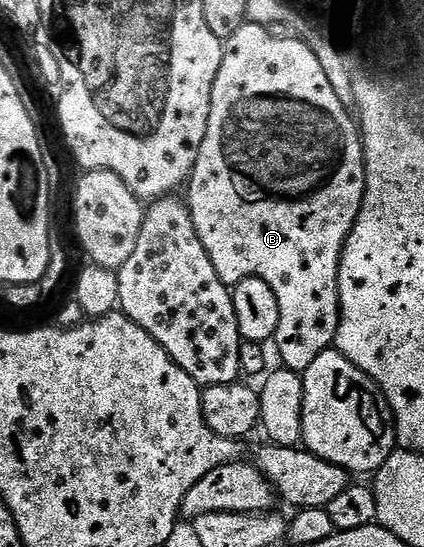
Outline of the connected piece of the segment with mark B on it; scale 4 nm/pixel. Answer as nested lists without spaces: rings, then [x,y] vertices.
[[[252,21],[236,28],[236,32],[232,32],[232,36],[225,39],[220,72],[216,72],[216,84],[212,84],[208,132],[204,136],[204,144],[200,148],[194,171],[190,173],[189,186],[188,205],[192,224],[196,224],[200,244],[204,244],[212,260],[212,268],[216,268],[220,280],[231,288],[246,278],[259,278],[264,280],[264,284],[268,284],[268,288],[272,288],[272,292],[276,292],[276,304],[280,304],[280,324],[274,333],[272,346],[278,349],[278,354],[282,357],[281,365],[285,369],[305,372],[308,364],[312,364],[312,360],[316,360],[320,352],[333,347],[340,324],[338,277],[342,249],[356,224],[356,216],[360,216],[366,191],[366,161],[362,155],[362,135],[351,111],[340,100],[340,96],[336,96],[336,88],[332,88],[328,76],[324,76],[324,68],[320,68],[320,60],[316,60],[316,52],[312,52],[309,41],[298,36],[292,39],[271,37],[264,26],[258,26]]]

